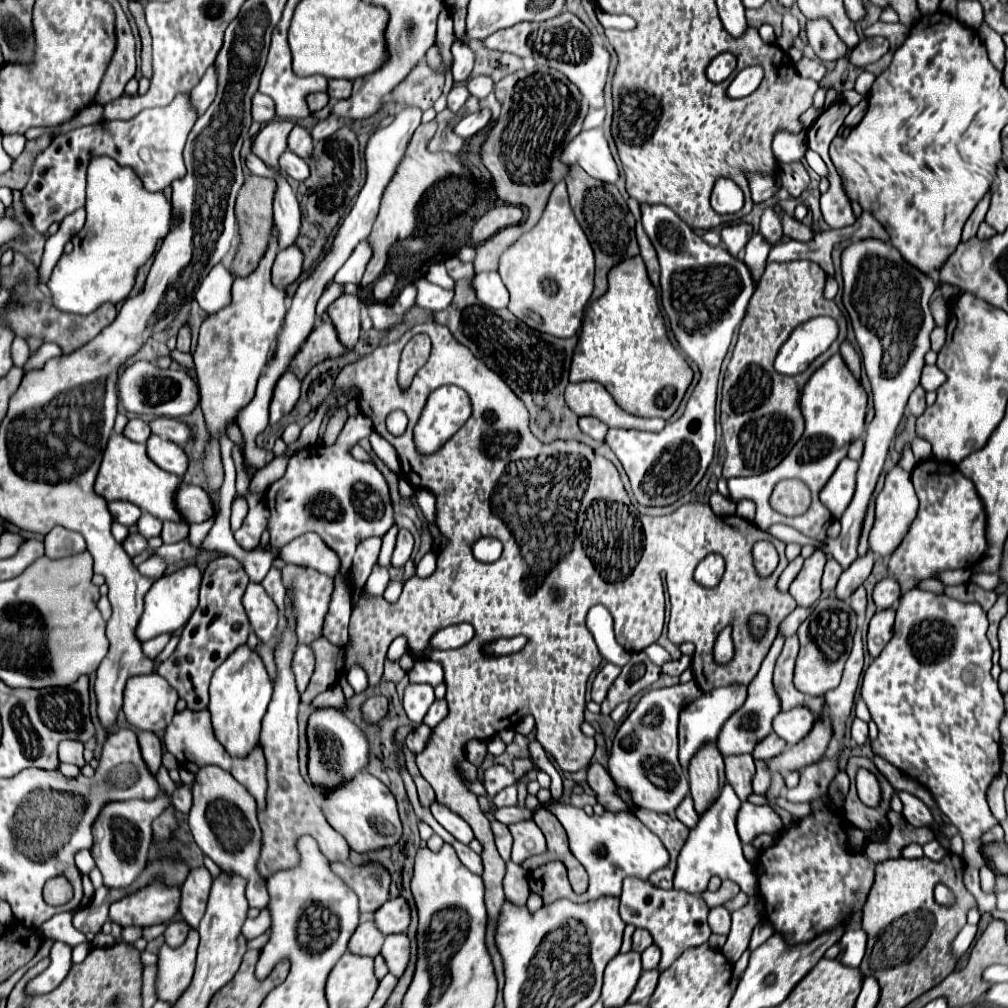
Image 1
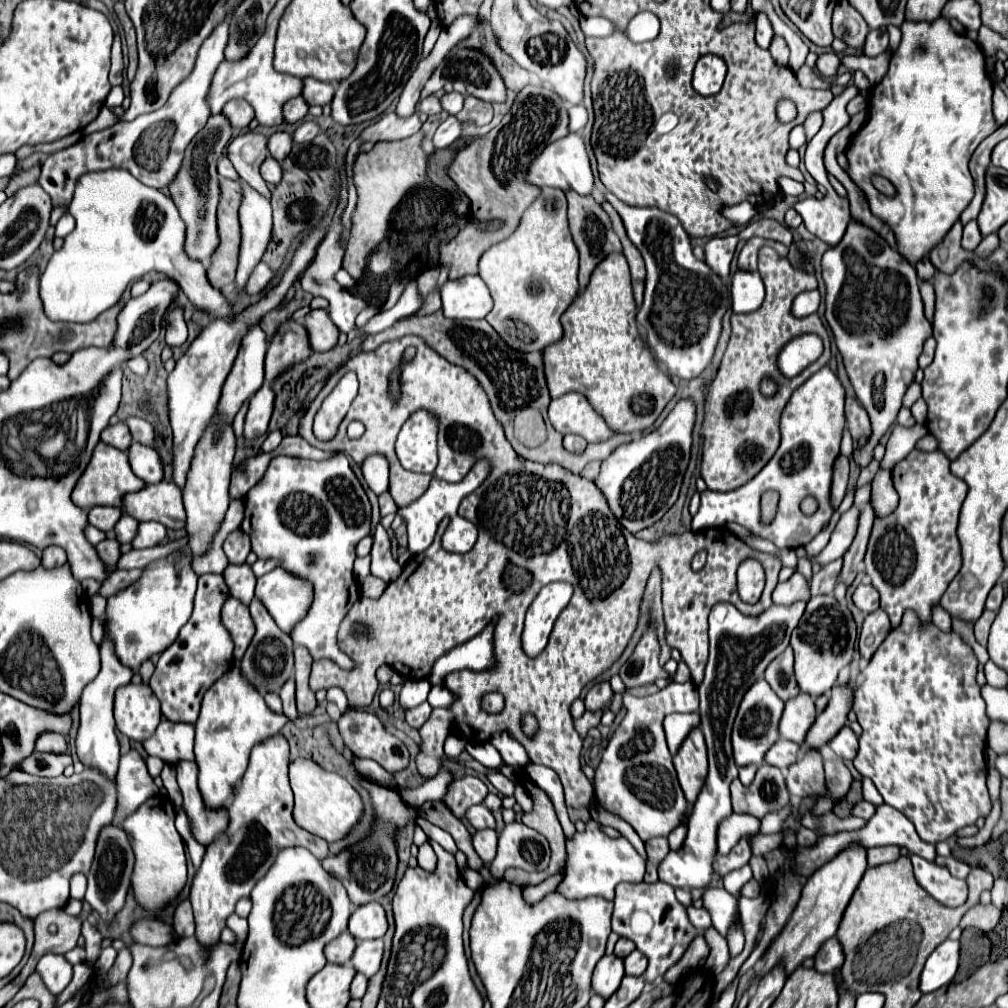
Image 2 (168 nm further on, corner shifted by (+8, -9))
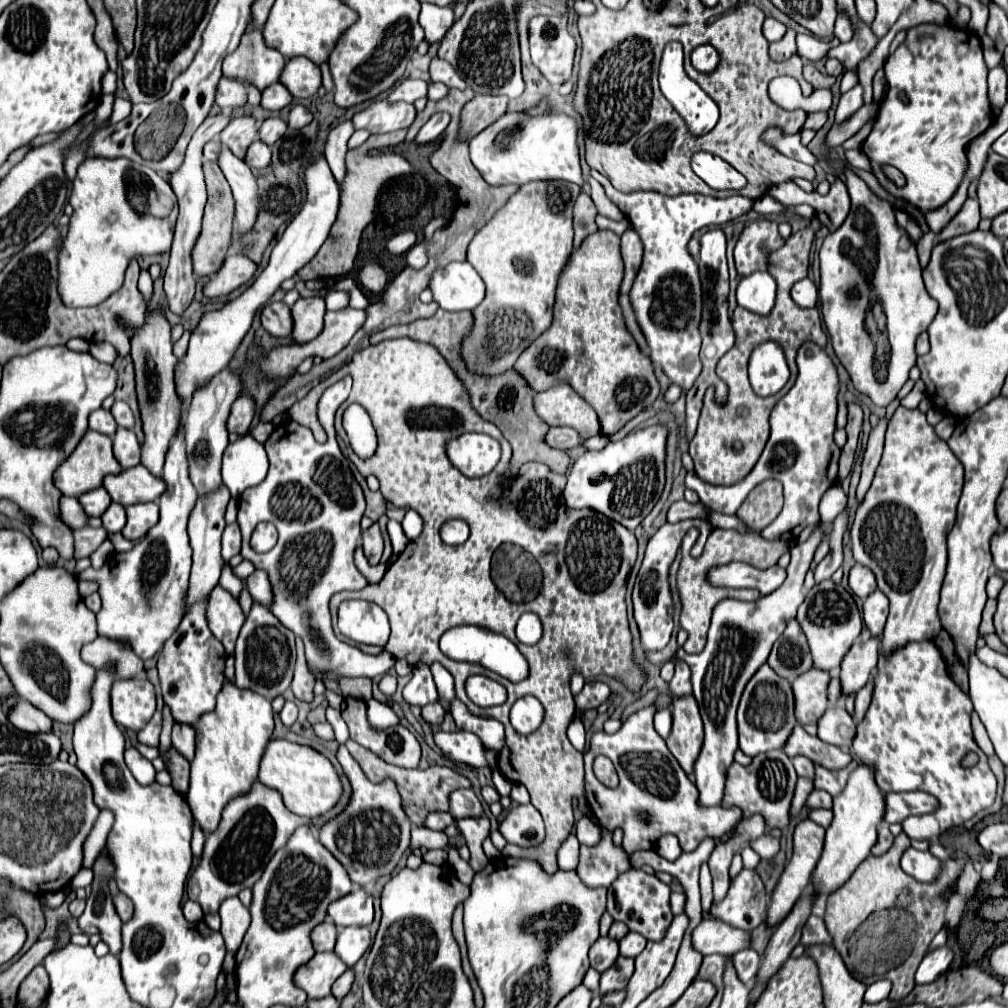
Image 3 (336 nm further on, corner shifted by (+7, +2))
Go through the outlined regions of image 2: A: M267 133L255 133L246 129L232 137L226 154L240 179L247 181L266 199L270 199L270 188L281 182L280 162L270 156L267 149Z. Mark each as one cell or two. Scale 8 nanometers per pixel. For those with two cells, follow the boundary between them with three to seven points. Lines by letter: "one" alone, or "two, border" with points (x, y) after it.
A: two, border (269, 156), (259, 165), (259, 171), (260, 175), (271, 186)

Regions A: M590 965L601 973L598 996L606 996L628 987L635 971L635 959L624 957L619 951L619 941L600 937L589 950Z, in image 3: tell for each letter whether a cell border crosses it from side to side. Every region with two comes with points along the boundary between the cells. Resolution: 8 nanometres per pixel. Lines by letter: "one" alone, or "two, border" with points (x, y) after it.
A: two, border (621, 955), (611, 965), (601, 973)

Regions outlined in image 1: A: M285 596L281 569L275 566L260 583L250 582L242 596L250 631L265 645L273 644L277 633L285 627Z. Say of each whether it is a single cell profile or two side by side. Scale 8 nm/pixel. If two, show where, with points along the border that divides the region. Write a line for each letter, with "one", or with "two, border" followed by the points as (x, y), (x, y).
A: two, border (260, 583), (277, 608), (279, 616), (276, 633)

